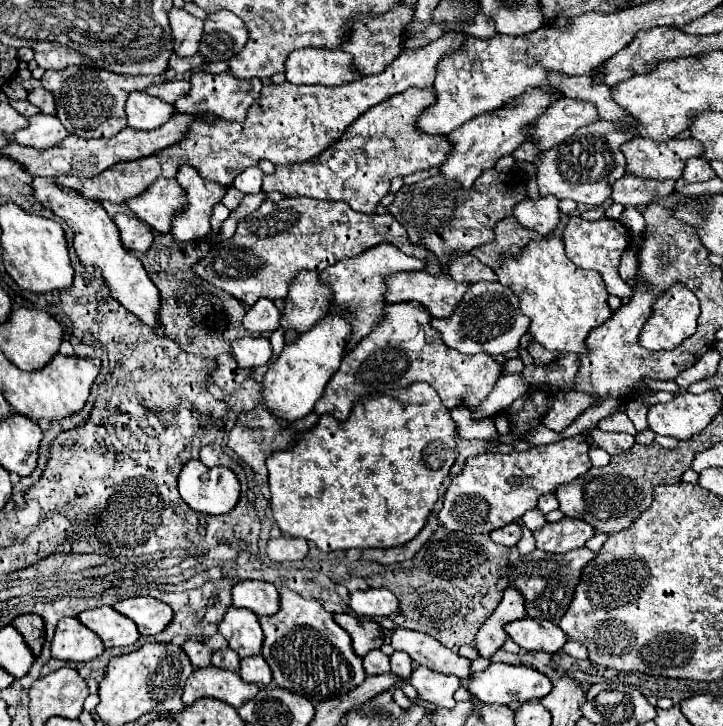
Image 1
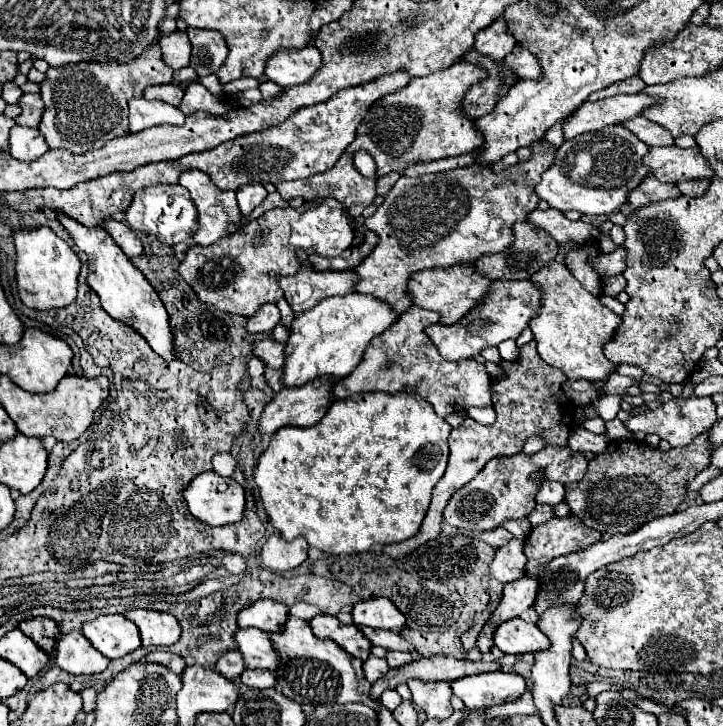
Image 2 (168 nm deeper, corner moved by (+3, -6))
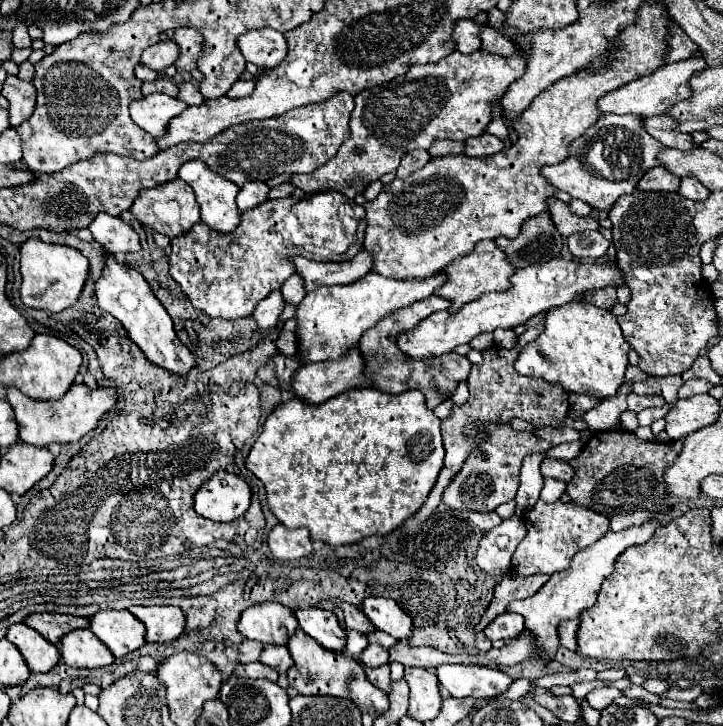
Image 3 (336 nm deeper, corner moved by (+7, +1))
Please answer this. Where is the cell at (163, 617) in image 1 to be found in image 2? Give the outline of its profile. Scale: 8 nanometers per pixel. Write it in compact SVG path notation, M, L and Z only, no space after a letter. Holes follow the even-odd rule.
M127 610L123 612L123 616L139 628L143 646L169 646L175 644L181 636L181 626L177 618L167 612Z

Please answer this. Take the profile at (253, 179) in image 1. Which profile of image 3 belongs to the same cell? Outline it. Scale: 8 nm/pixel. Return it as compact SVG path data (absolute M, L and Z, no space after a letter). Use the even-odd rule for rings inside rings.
M249 181L241 187L239 195L237 195L237 207L239 213L253 209L257 205L261 205L263 201L267 201L267 193L269 193L269 185L263 181Z

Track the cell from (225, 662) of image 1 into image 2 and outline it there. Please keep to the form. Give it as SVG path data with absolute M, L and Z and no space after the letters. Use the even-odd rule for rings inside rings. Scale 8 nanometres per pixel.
M229 650L217 660L217 672L223 674L225 678L241 676L243 670L245 670L245 664L243 664L241 652L237 652L237 650Z

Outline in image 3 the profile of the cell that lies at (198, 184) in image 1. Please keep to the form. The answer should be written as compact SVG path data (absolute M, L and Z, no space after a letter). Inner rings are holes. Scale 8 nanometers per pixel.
M197 159L183 163L179 177L193 187L203 223L221 233L231 233L239 225L239 211L235 205L239 187L233 181L213 173Z

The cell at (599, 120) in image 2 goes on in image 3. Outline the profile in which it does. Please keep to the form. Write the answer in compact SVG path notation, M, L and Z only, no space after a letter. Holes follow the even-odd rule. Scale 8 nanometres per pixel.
M689 57L683 61L675 61L675 63L667 63L663 67L659 67L655 73L647 75L647 77L639 77L637 81L631 81L623 87L619 87L617 91L611 91L609 95L603 95L599 99L599 107L601 113L619 113L619 115L627 115L627 113L635 113L641 117L651 117L651 115L663 115L667 113L673 103L679 103L683 99L687 99L691 95L691 85L689 79L703 71L707 65L705 61L699 57Z

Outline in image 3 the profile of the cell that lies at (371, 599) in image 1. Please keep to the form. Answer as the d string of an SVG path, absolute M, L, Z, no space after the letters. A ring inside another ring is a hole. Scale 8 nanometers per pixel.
M367 597L363 601L361 609L377 629L389 633L391 637L395 637L395 639L409 639L411 637L413 621L409 615L405 615L399 609L399 605L393 599Z

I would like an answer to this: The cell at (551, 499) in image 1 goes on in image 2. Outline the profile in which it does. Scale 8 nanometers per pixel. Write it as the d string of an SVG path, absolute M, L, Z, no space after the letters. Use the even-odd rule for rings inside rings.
M545 482L545 486L541 486L541 490L537 492L537 504L557 506L559 502L563 502L563 496L565 486L561 486L559 482Z

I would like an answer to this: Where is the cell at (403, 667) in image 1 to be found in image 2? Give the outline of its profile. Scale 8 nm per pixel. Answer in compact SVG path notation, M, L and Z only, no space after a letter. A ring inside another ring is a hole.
M387 652L385 660L391 668L397 668L397 666L405 666L407 662L413 662L413 656L409 652Z

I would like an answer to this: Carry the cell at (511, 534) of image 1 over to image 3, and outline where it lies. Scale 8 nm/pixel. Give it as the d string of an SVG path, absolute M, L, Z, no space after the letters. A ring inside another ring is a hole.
M469 511L469 519L481 529L481 531L489 531L493 527L497 527L501 523L501 517L493 511L493 513L479 513L479 511Z

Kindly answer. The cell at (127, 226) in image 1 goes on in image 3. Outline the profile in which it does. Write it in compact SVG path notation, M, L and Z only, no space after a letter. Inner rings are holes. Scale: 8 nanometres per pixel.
M97 215L89 231L93 233L93 239L109 253L133 253L139 251L139 235L133 231L129 223L125 223L121 217L111 217L111 215Z

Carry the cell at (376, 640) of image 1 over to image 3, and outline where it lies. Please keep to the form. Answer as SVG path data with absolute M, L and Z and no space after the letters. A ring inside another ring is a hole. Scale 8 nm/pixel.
M309 607L309 609L297 609L293 615L299 621L299 627L313 637L321 647L329 651L343 651L345 649L345 633L339 627L337 615L333 611L321 609L321 607Z

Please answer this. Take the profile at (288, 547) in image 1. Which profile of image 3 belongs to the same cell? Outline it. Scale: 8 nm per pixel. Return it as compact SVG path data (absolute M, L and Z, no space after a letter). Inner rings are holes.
M277 523L269 537L267 537L269 549L275 559L281 561L293 561L299 557L309 555L311 549L311 539L309 539L309 529L287 529L285 525Z

